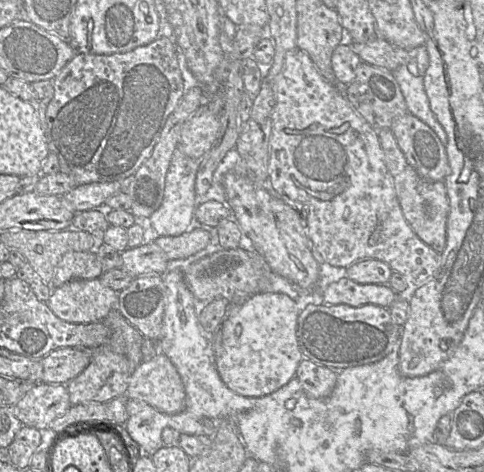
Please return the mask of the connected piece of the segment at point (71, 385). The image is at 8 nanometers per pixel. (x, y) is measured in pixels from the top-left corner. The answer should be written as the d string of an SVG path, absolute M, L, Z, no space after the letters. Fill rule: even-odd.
M109 348L92 351L90 364L66 384L71 406L125 396L135 369L124 355Z

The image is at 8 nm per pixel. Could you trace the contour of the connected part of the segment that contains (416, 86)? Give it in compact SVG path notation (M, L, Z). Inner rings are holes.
M425 46L411 50L396 48L399 66L392 71L404 96L408 113L427 124L446 146L447 135L431 111L424 88L424 75L429 66L429 55Z

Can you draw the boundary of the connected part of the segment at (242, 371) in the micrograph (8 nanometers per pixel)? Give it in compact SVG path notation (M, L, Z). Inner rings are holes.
M277 292L255 293L234 308L231 308L231 303L228 304L228 315L216 331L217 335L210 335L210 341L218 373L230 390L245 397L262 397L278 390L295 377L303 358L296 335L299 313L300 309L293 299Z

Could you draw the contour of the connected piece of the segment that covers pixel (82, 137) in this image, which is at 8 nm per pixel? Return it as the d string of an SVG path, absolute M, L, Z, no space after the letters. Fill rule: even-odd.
M160 35L153 42L139 46L126 53L109 55L76 53L53 79L54 94L46 108L47 128L45 131L49 152L57 155L59 171L69 175L78 185L96 182L122 182L126 177L134 174L143 162L149 158L159 140L162 129L169 115L176 109L185 91L186 84L182 78L178 63L178 48L172 36Z

